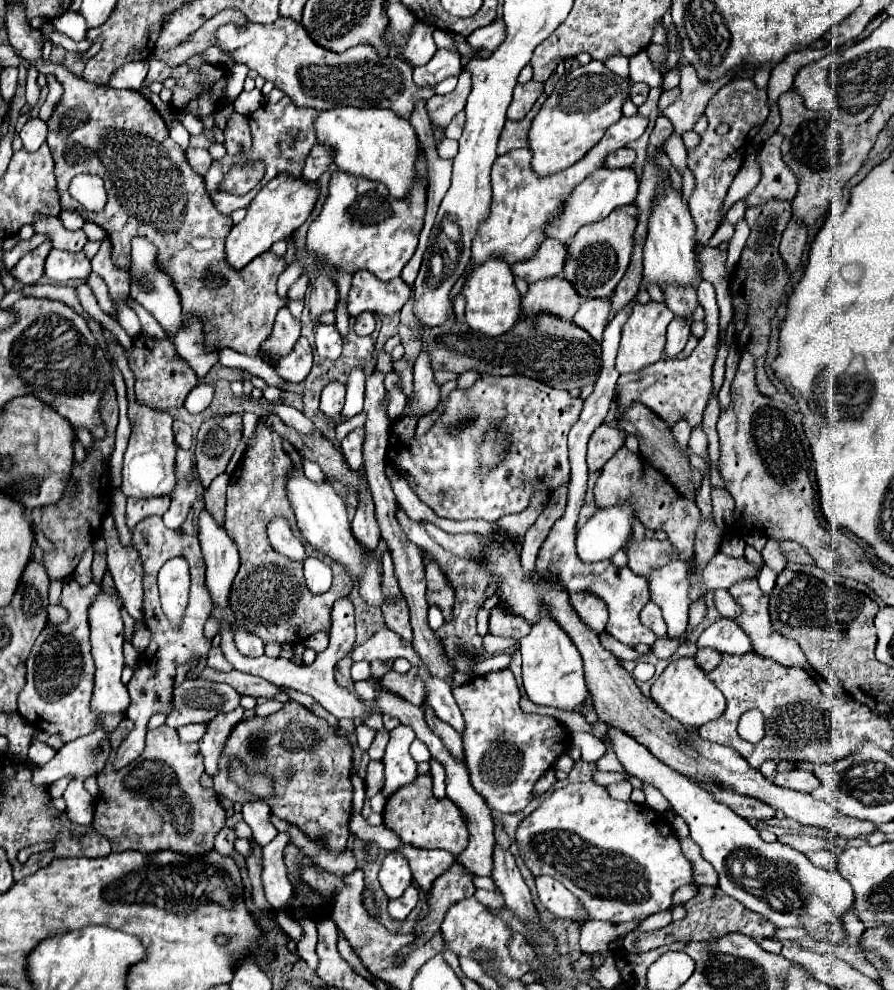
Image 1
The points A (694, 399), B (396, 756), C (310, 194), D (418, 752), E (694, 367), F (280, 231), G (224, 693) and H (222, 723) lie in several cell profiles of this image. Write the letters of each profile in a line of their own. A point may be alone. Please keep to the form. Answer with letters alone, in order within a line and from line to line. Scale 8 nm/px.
A E
B
C F
D
G
H

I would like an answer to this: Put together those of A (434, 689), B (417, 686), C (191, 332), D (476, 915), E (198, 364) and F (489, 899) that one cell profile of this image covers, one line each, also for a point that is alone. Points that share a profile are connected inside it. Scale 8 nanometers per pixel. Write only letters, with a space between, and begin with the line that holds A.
A
B
C E
D
F

